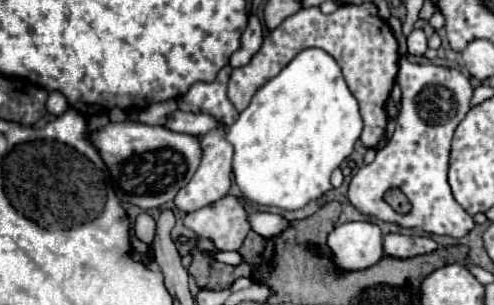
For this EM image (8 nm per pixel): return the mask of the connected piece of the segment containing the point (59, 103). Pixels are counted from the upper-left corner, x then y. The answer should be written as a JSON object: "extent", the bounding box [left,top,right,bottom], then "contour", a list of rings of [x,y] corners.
{"extent":[47,92,67,116],"contour":[[[51,92],[49,94],[49,100],[47,100],[47,110],[53,114],[53,116],[61,116],[65,110],[67,110],[67,102],[65,102],[65,96],[61,92]]]}

